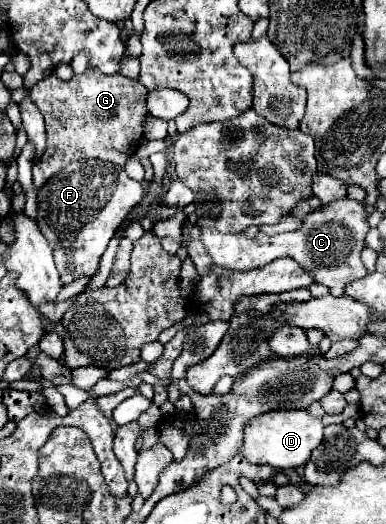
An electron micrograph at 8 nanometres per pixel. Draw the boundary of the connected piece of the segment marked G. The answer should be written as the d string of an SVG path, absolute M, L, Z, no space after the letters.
M88 67L82 75L74 75L70 81L62 81L54 75L38 81L30 89L30 97L46 119L48 145L40 163L34 165L36 189L40 189L52 175L68 167L72 161L94 159L94 149L98 147L106 147L100 159L114 159L120 153L124 153L126 159L132 157L144 137L142 125L148 117L144 103L146 93L148 89L140 81L120 73L106 75L98 67Z

